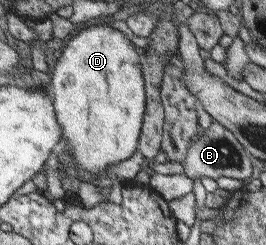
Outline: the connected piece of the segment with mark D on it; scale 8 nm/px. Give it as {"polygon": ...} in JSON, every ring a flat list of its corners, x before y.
{"polygon":[[107,24,95,25,80,30,67,41,51,69,50,97,53,97,55,119,61,125,63,141,75,165,93,175,105,167,129,159,137,149,143,112,145,112,145,91,139,75,139,57,133,51,131,41,120,31]]}

